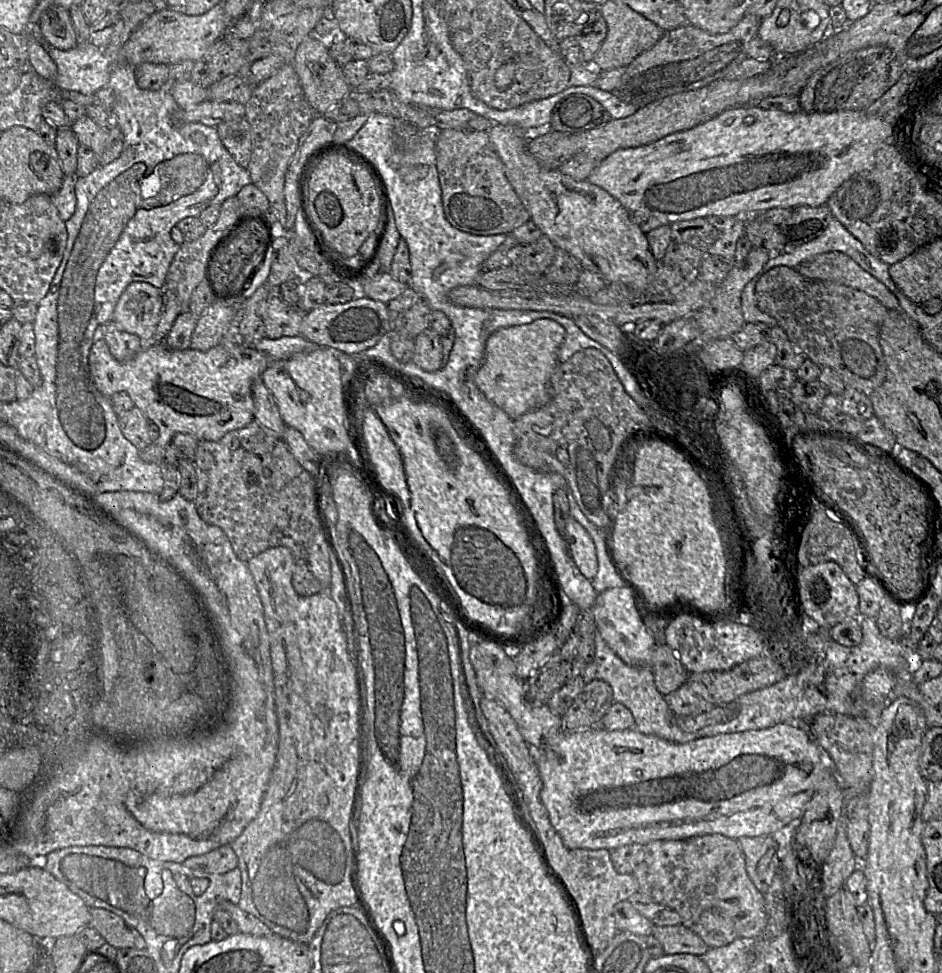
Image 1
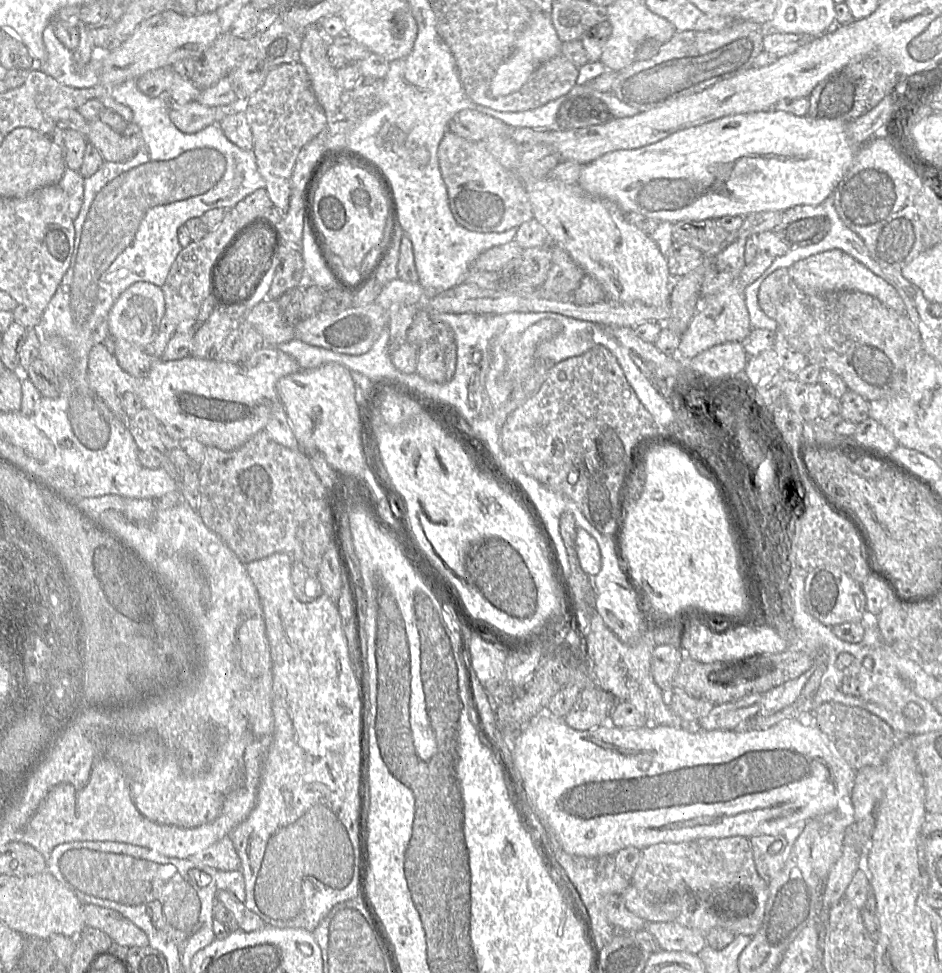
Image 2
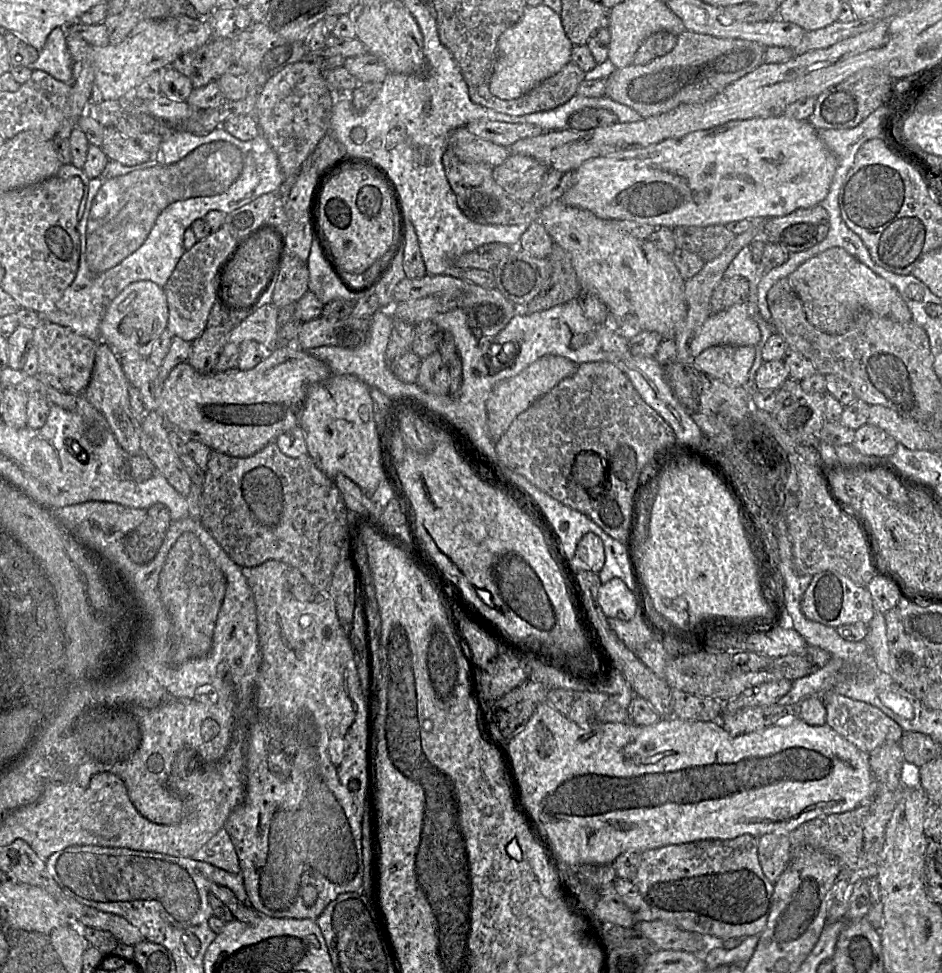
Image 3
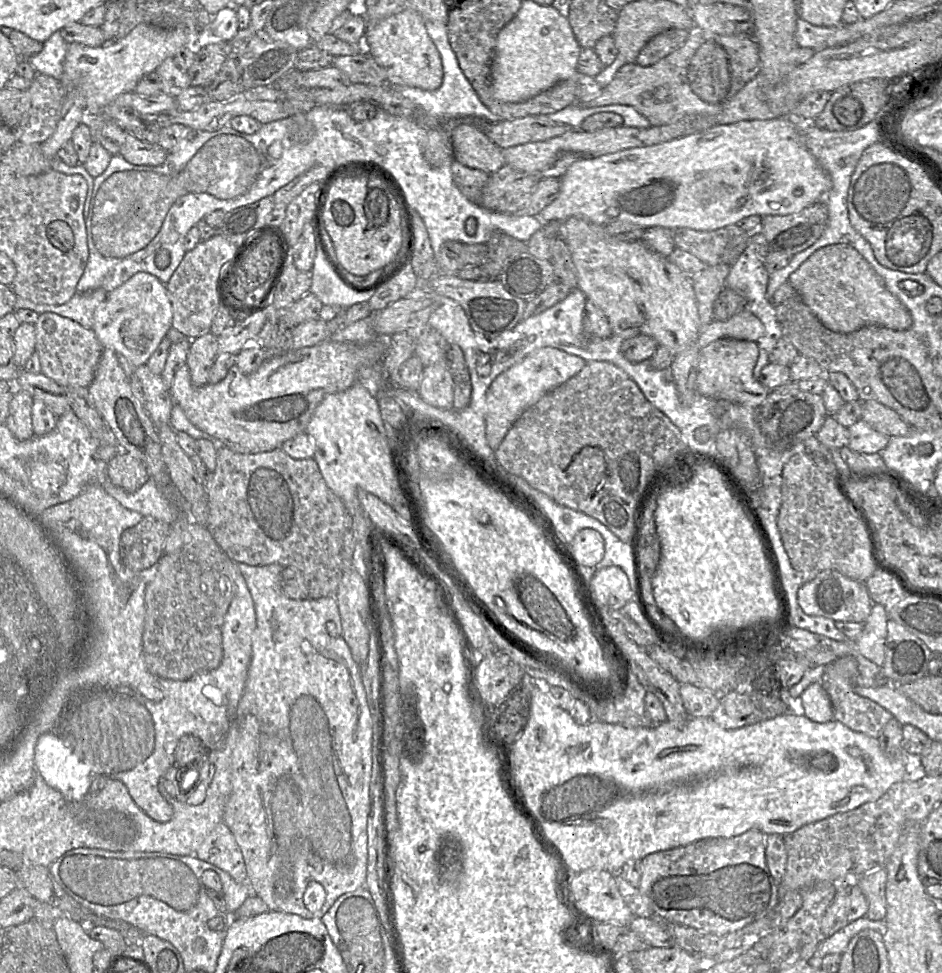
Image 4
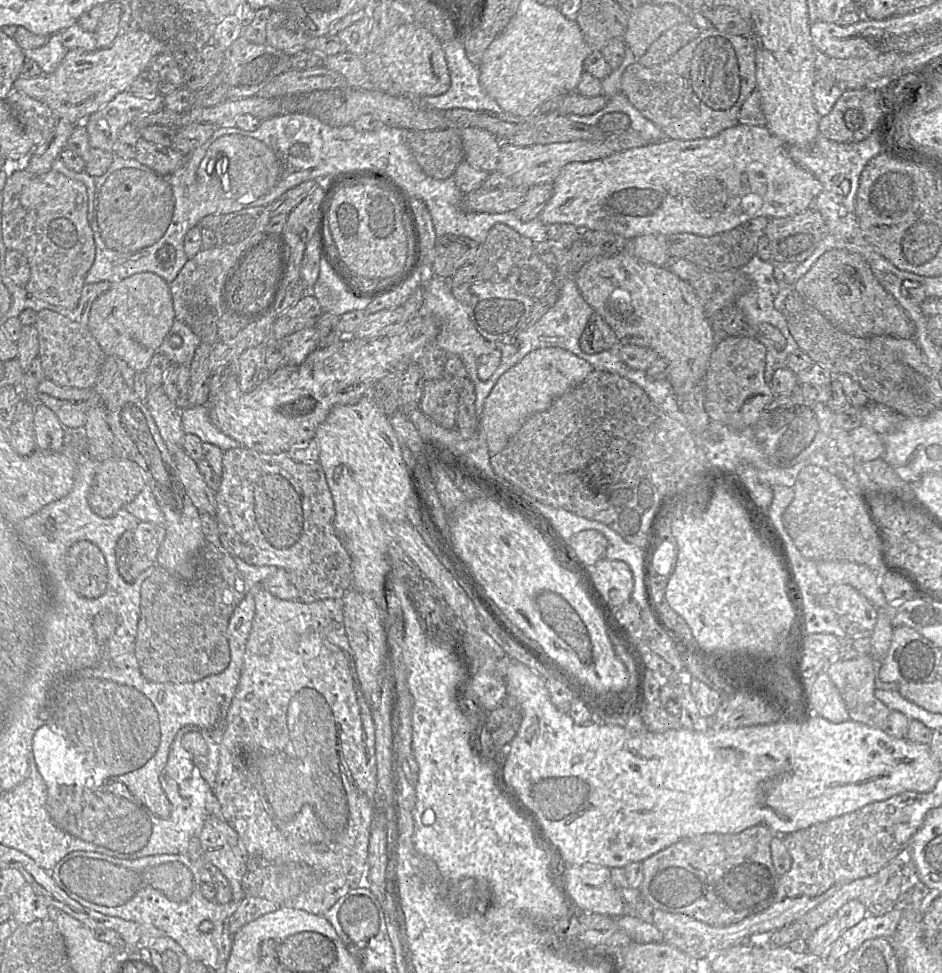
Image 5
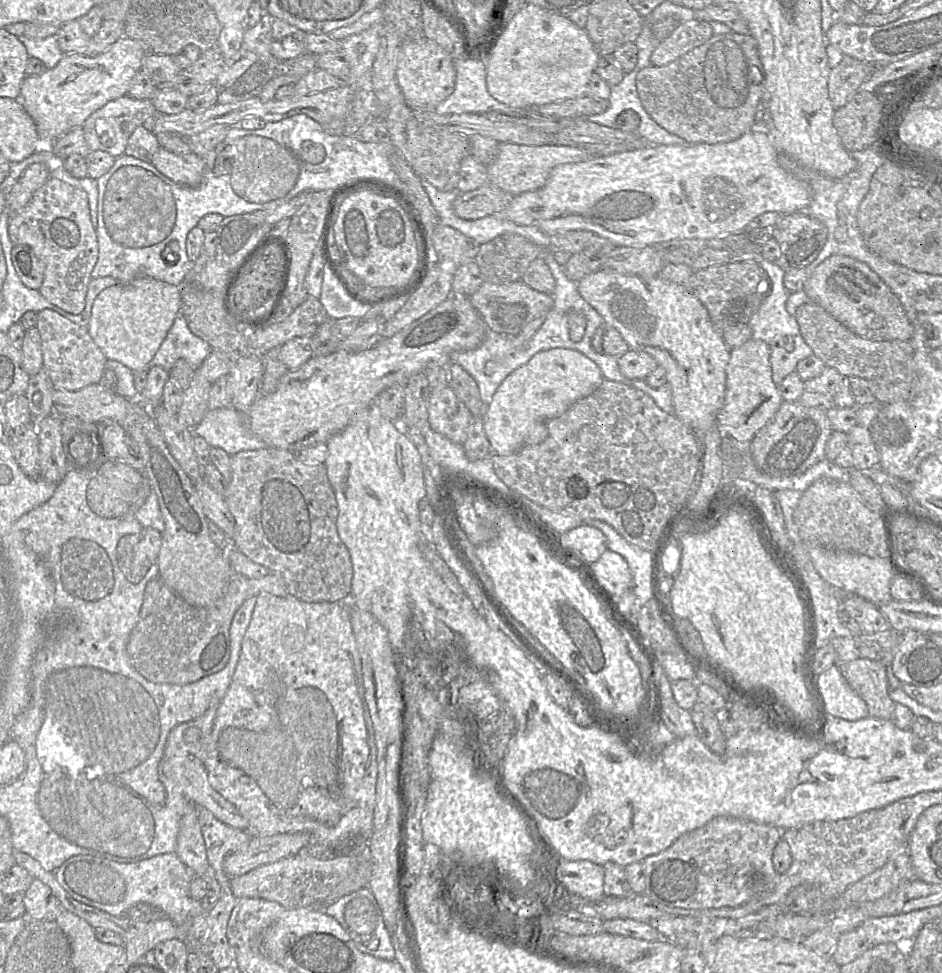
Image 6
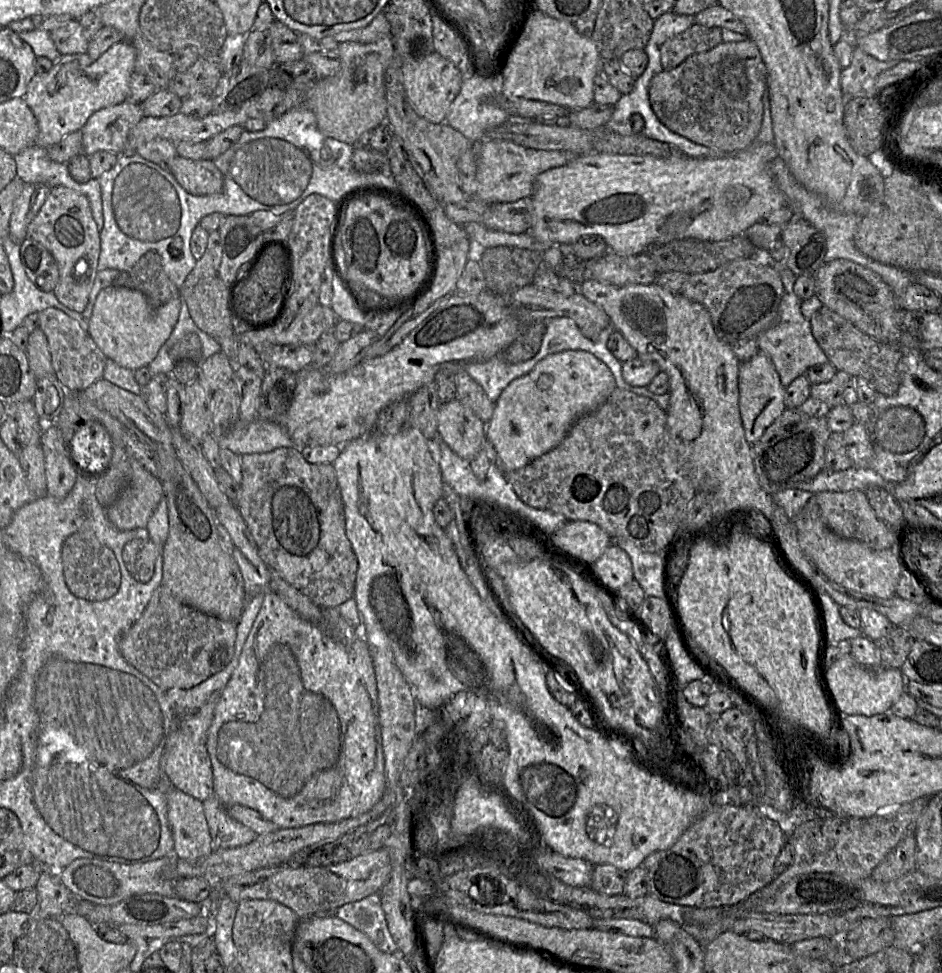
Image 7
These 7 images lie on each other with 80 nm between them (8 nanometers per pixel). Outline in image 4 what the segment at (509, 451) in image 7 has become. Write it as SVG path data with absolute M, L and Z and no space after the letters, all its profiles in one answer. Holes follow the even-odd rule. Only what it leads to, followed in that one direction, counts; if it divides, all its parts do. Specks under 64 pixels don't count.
M552 347L539 348L524 357L492 382L486 392L486 439L492 450L496 450L509 429L522 415L549 391L565 383L585 366L586 361Z

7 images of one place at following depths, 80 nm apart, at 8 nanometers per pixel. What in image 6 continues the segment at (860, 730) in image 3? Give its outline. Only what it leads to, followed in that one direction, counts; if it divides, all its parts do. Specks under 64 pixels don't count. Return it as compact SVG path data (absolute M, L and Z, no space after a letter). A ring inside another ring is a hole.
M866 658L837 664L851 688L865 701L869 716L890 720L896 703L889 696L888 667Z

